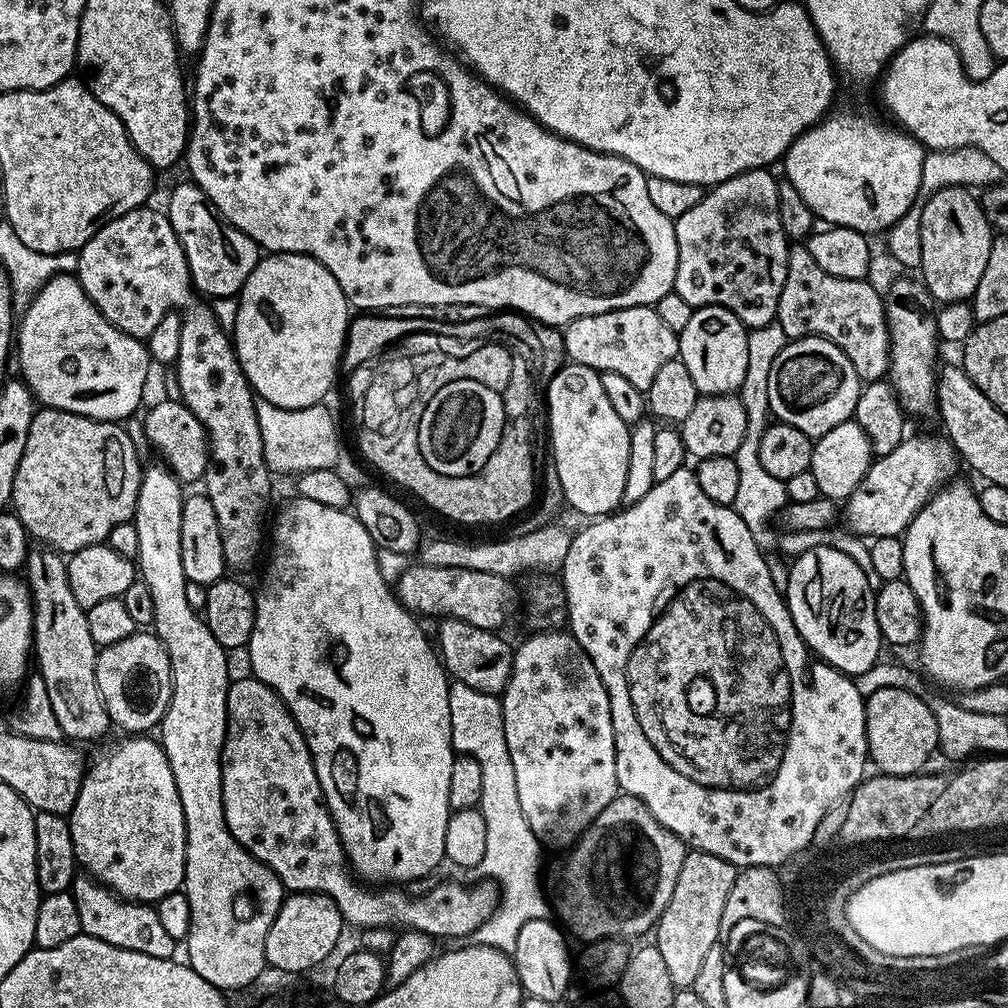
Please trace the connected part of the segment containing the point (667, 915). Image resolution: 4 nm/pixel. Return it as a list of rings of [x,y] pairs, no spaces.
[[[692,850],[685,855],[678,882],[674,882],[674,894],[670,894],[670,902],[666,902],[666,910],[662,910],[654,929],[655,946],[662,954],[677,989],[691,989],[710,946],[717,944],[722,912],[737,873],[735,864],[714,854]]]

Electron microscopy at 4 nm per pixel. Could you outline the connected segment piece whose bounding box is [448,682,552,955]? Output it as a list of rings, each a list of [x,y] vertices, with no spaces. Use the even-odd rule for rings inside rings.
[[[457,682],[449,683],[450,726],[452,747],[457,753],[473,756],[482,766],[482,798],[480,813],[486,820],[486,847],[482,862],[474,870],[477,879],[489,879],[500,889],[499,906],[472,933],[475,943],[500,949],[511,955],[516,948],[518,932],[528,921],[545,920],[552,912],[551,903],[542,892],[540,882],[540,839],[530,830],[526,814],[522,814],[522,802],[518,802],[518,781],[514,778],[514,766],[510,762],[510,750],[506,746],[504,706],[495,695],[472,690]]]

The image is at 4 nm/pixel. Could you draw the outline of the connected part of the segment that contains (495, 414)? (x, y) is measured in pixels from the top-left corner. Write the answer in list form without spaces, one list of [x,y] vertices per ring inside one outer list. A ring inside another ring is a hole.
[[[473,380],[450,382],[442,386],[442,390],[438,390],[434,398],[430,398],[426,410],[422,410],[422,422],[418,426],[418,446],[422,450],[422,458],[426,458],[426,462],[430,462],[434,470],[438,470],[438,474],[474,476],[482,470],[482,466],[486,466],[486,458],[494,454],[502,438],[504,421],[504,397],[497,389],[482,386],[482,382]]]

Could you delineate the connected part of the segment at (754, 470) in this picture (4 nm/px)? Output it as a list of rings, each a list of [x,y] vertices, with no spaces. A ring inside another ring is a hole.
[[[778,323],[767,324],[766,326],[758,326],[751,329],[748,333],[748,341],[746,342],[746,378],[742,378],[742,386],[739,390],[740,401],[742,402],[742,410],[746,410],[746,434],[742,438],[742,446],[738,446],[735,454],[736,465],[738,466],[738,494],[734,494],[734,502],[731,507],[735,508],[738,515],[742,518],[742,522],[746,522],[750,534],[754,537],[754,542],[763,552],[770,552],[779,544],[781,550],[790,554],[789,556],[797,556],[804,553],[810,548],[816,548],[825,541],[824,532],[784,532],[780,535],[779,531],[773,526],[765,526],[768,519],[775,517],[785,504],[789,503],[788,495],[784,489],[784,481],[774,478],[774,474],[769,474],[762,466],[762,462],[758,459],[758,442],[762,442],[762,434],[768,429],[770,423],[770,370],[774,366],[774,358],[778,358],[778,354],[782,354],[784,347],[788,345],[790,337],[786,334],[786,330],[782,330],[782,326]]]

